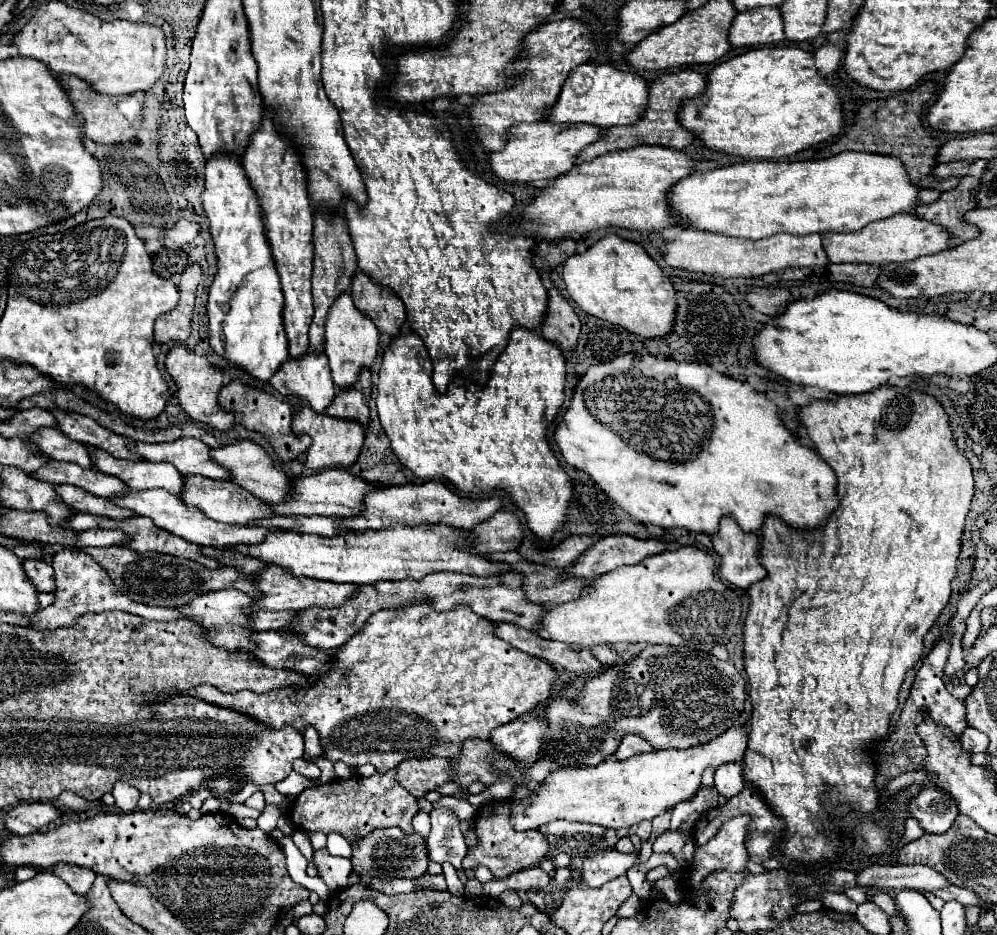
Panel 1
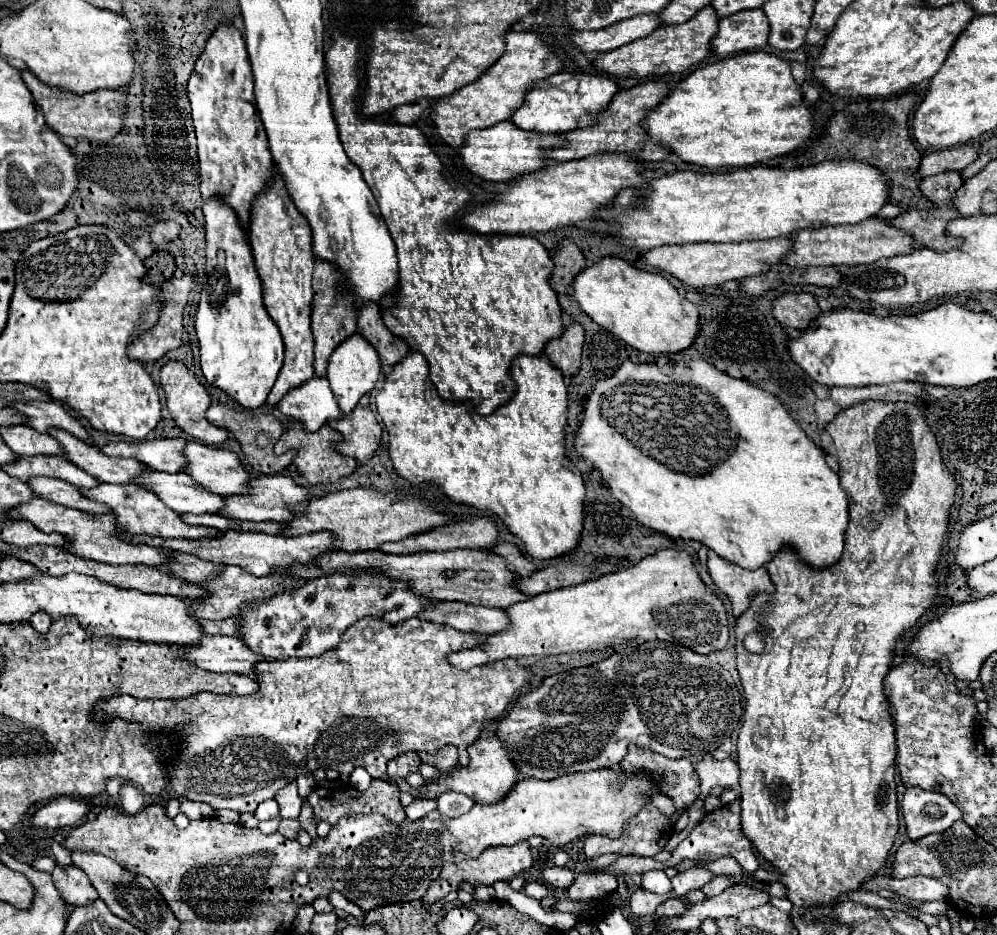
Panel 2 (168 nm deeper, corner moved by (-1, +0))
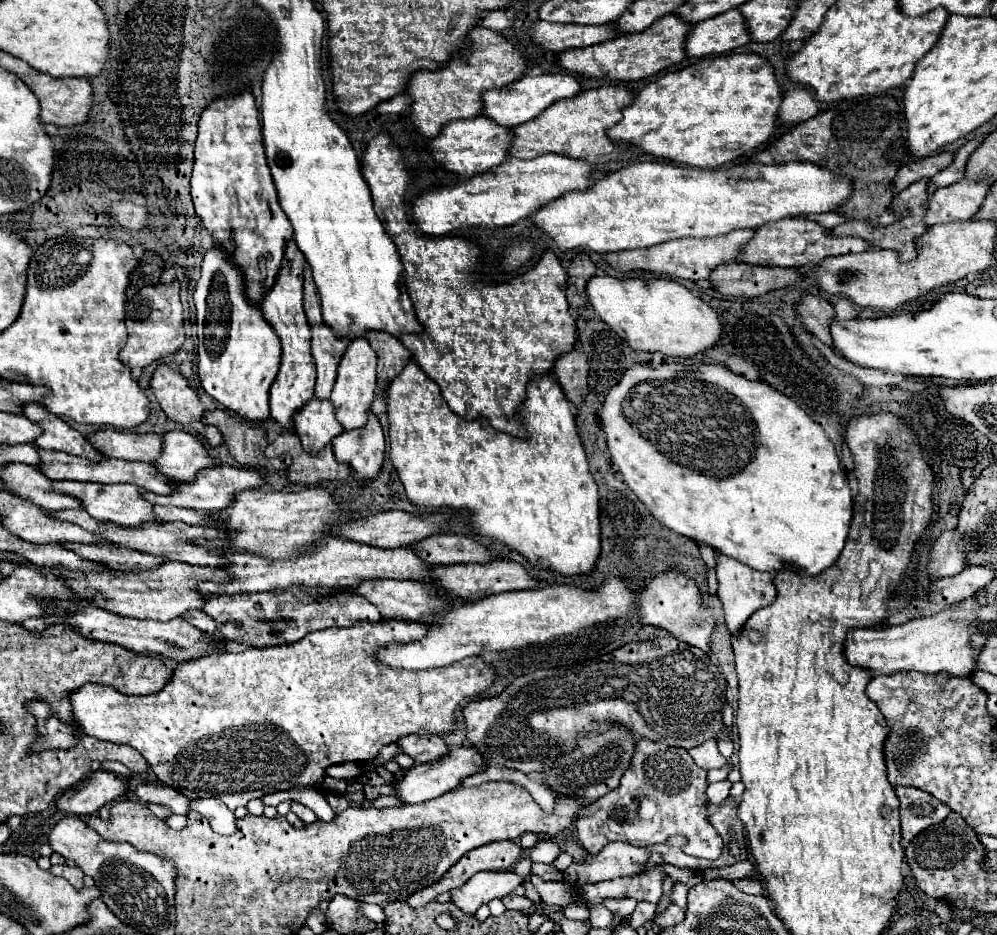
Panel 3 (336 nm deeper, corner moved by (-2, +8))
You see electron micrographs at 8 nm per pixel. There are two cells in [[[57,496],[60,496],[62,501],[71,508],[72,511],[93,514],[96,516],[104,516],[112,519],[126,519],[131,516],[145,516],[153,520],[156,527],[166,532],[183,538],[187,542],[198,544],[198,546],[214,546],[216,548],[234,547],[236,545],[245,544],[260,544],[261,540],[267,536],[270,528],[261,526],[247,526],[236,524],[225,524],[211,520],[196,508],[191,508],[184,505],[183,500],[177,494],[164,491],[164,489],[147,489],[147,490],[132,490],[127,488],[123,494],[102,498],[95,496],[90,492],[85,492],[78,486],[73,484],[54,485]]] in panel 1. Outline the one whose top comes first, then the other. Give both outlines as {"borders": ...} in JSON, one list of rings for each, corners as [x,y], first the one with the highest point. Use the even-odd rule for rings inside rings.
{"borders":[[[[73,484],[54,485],[57,496],[60,496],[62,501],[71,508],[72,511],[93,514],[96,516],[104,516],[112,519],[126,519],[131,516],[136,516],[132,511],[121,508],[112,503],[109,498],[95,496],[90,492],[85,492],[78,486]]],[[[127,488],[123,494],[111,496],[112,503],[121,508],[128,509],[138,516],[145,516],[153,520],[156,527],[166,532],[183,538],[187,542],[198,544],[198,546],[214,546],[216,548],[234,547],[236,545],[245,544],[260,544],[261,540],[267,536],[270,528],[261,526],[247,526],[236,524],[225,524],[211,520],[196,508],[191,508],[184,505],[183,500],[177,494],[164,491],[164,489],[147,489],[147,490],[132,490]]]]}

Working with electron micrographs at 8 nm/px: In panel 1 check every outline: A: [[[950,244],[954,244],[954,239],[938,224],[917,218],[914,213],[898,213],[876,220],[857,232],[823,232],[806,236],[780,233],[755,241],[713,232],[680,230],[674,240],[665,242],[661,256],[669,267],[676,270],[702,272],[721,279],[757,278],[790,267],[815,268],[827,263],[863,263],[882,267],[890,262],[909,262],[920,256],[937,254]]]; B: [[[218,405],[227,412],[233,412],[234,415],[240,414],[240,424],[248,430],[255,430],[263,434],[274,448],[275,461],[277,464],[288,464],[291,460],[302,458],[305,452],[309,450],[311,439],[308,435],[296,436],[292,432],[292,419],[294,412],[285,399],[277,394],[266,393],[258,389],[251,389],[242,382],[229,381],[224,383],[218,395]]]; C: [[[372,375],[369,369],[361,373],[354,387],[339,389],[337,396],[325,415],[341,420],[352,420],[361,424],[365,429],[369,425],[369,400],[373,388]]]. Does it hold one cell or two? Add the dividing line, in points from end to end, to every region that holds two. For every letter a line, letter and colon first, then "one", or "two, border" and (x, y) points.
A: two, border (820, 235), (823, 249), (828, 262)
B: one
C: one

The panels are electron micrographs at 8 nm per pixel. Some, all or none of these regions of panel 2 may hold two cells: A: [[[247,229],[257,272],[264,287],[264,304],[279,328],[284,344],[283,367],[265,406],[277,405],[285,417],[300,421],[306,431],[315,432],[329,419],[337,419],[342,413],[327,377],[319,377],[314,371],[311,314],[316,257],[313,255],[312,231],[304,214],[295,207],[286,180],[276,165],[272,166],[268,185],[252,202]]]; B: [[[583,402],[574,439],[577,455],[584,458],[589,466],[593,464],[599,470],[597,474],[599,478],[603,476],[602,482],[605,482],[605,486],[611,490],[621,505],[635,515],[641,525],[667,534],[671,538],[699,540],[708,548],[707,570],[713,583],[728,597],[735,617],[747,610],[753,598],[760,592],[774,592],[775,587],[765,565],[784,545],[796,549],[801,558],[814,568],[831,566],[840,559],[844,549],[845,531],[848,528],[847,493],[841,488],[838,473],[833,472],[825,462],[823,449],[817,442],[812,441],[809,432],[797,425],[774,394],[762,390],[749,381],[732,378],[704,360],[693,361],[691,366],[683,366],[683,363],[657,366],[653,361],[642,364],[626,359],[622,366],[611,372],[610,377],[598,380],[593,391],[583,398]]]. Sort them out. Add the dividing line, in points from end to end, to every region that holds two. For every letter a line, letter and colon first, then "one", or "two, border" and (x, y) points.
A: two, border (314, 375), (306, 382), (291, 387), (280, 398), (277, 405)
B: two, border (709, 550), (713, 550), (718, 555), (747, 569), (764, 567)

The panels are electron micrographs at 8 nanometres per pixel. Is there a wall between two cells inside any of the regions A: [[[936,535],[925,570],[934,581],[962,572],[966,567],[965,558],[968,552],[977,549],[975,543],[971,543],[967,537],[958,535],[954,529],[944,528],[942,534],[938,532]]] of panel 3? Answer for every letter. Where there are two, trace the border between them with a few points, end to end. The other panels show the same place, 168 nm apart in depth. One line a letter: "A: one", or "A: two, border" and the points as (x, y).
A: one

